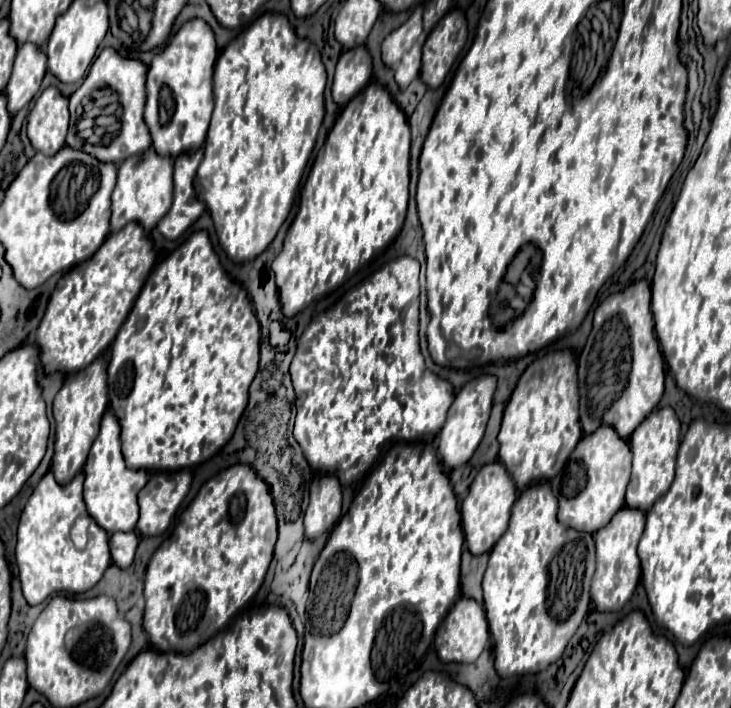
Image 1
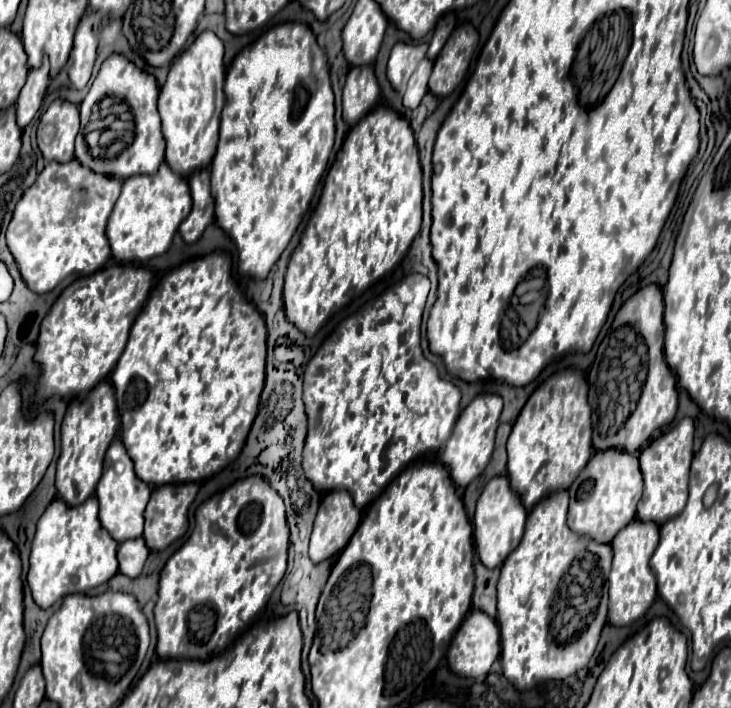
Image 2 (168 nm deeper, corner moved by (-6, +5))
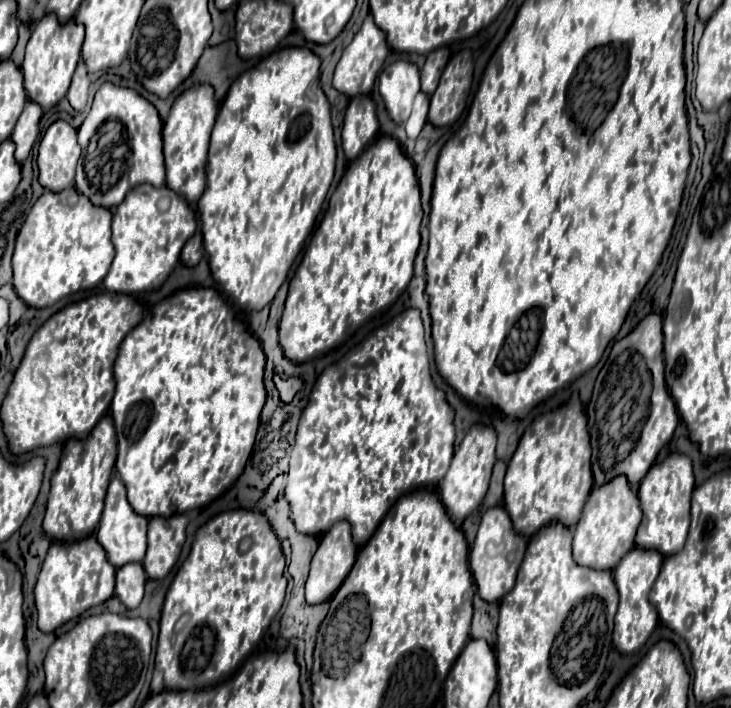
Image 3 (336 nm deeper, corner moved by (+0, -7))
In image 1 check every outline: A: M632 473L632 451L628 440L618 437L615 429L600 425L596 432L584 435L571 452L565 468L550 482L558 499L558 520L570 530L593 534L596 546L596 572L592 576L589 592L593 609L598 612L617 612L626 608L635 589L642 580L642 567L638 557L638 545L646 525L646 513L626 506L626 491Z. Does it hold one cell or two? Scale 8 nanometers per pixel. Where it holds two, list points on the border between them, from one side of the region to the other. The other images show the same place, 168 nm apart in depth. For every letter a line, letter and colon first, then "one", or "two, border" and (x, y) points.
A: two, border (625, 506), (609, 521), (593, 534)

